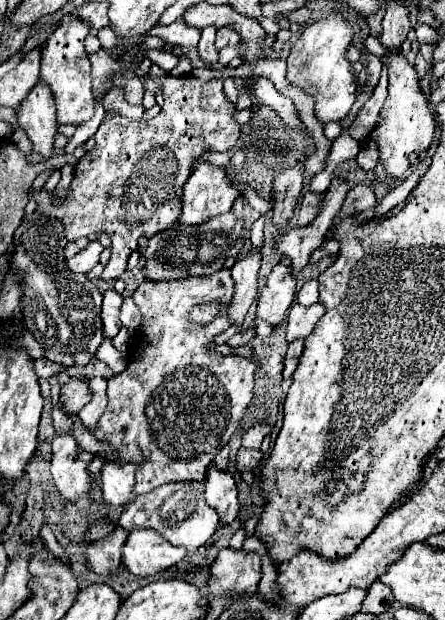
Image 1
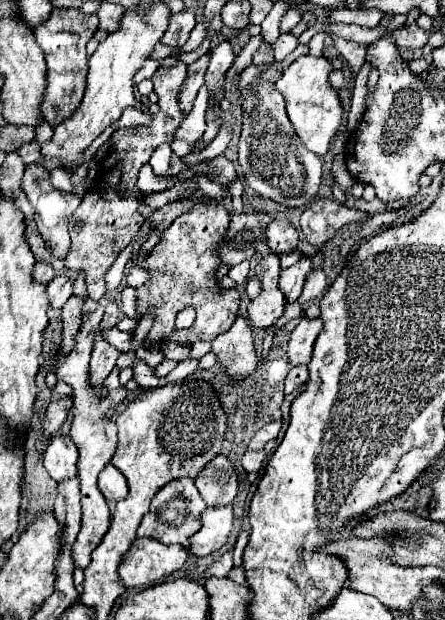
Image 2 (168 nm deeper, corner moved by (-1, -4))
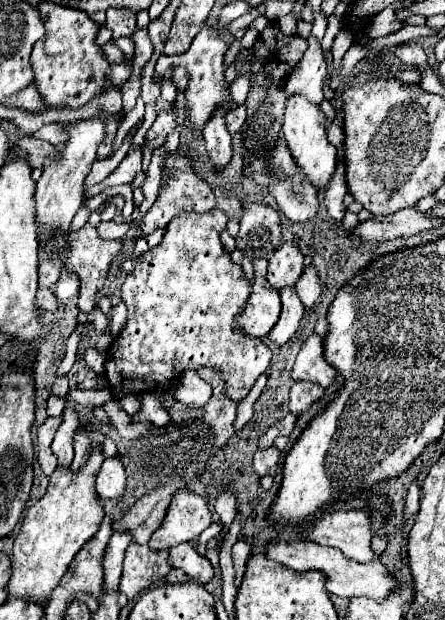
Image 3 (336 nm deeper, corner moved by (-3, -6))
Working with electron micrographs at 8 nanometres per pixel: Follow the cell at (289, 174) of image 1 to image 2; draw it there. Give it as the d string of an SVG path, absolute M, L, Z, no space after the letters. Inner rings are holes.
M279 213L273 217L273 223L267 227L267 245L275 255L287 255L297 249L297 229L289 223L289 219Z

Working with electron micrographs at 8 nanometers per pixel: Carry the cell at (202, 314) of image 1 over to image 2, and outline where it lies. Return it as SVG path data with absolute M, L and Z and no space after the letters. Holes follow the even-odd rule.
M195 203L189 213L179 215L169 229L163 231L163 239L153 251L147 253L141 267L151 273L151 279L135 289L137 297L137 313L155 313L153 327L147 335L151 343L175 341L175 343L195 343L195 341L213 341L217 335L231 329L233 321L239 315L239 291L223 289L219 279L215 277L221 257L219 243L223 241L229 225L229 211L223 205L203 205ZM193 307L197 311L197 319L193 327L179 331L175 327L175 317L181 309Z

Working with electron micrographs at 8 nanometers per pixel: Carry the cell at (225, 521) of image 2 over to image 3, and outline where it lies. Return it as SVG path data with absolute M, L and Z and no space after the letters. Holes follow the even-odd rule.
M191 541L175 545L171 551L171 563L175 569L183 569L193 581L205 585L213 577L213 565L211 561L201 555Z

